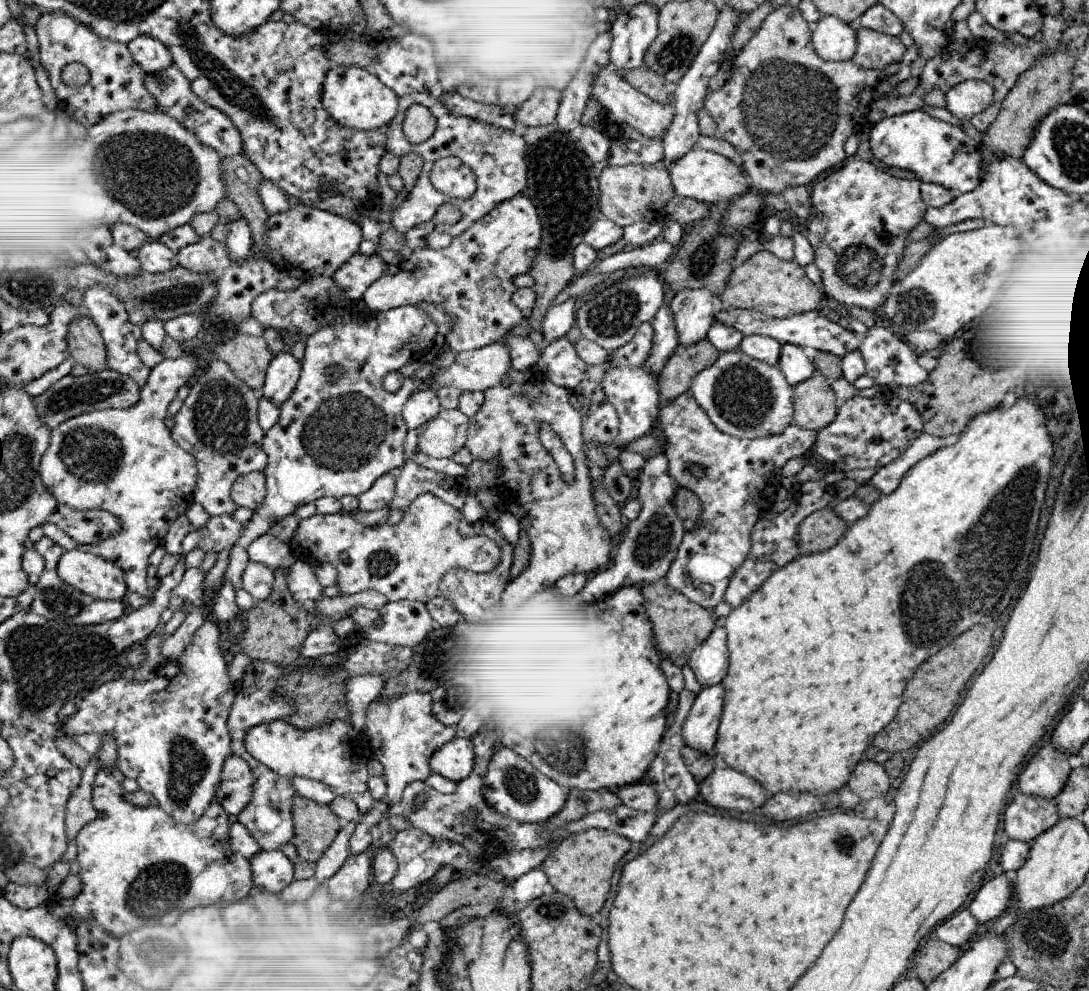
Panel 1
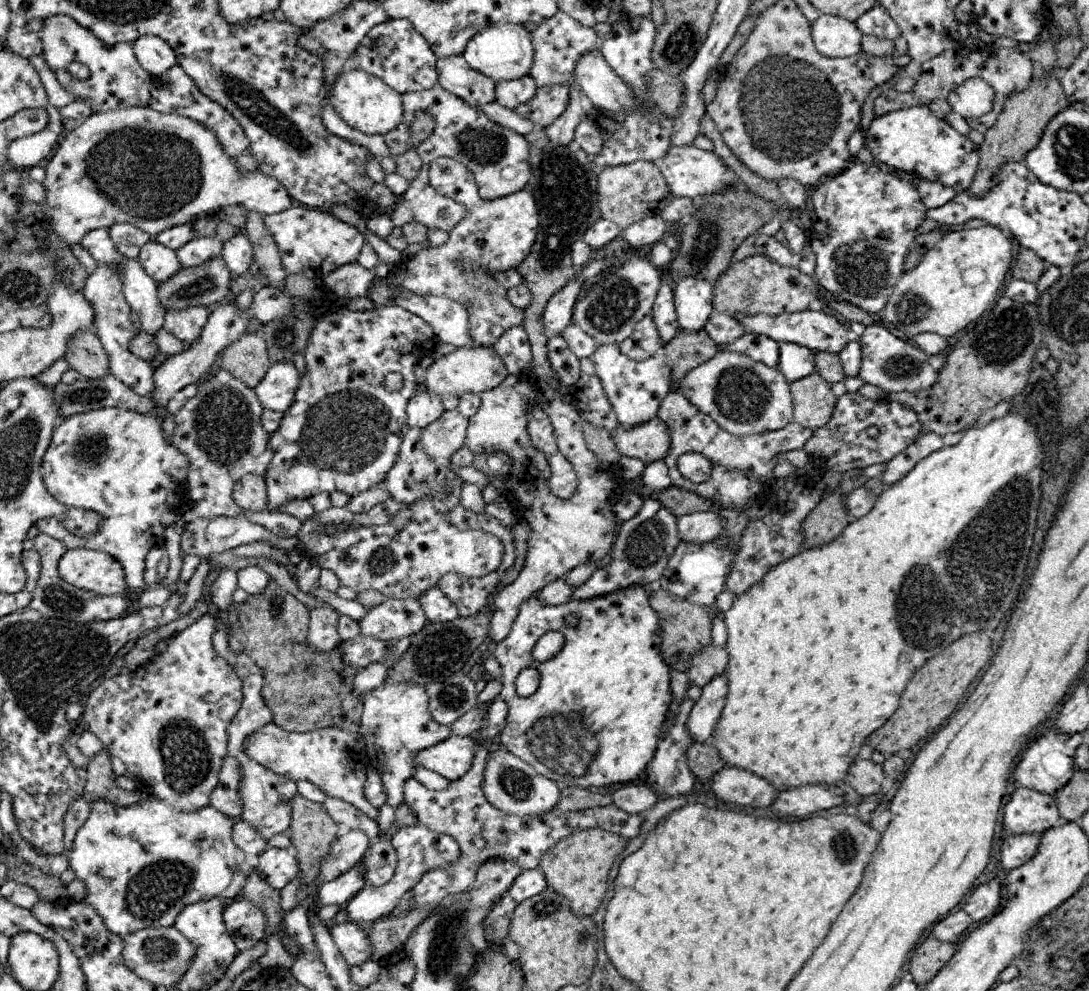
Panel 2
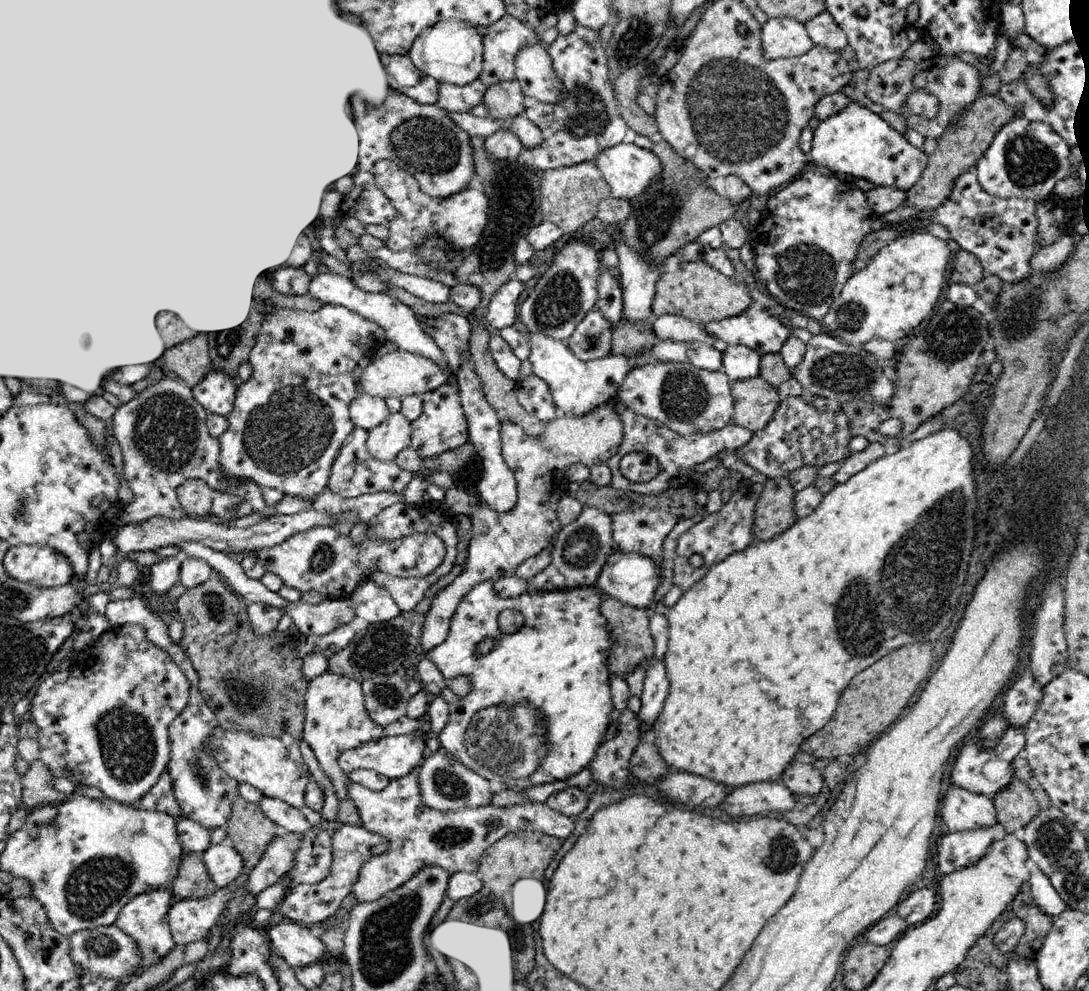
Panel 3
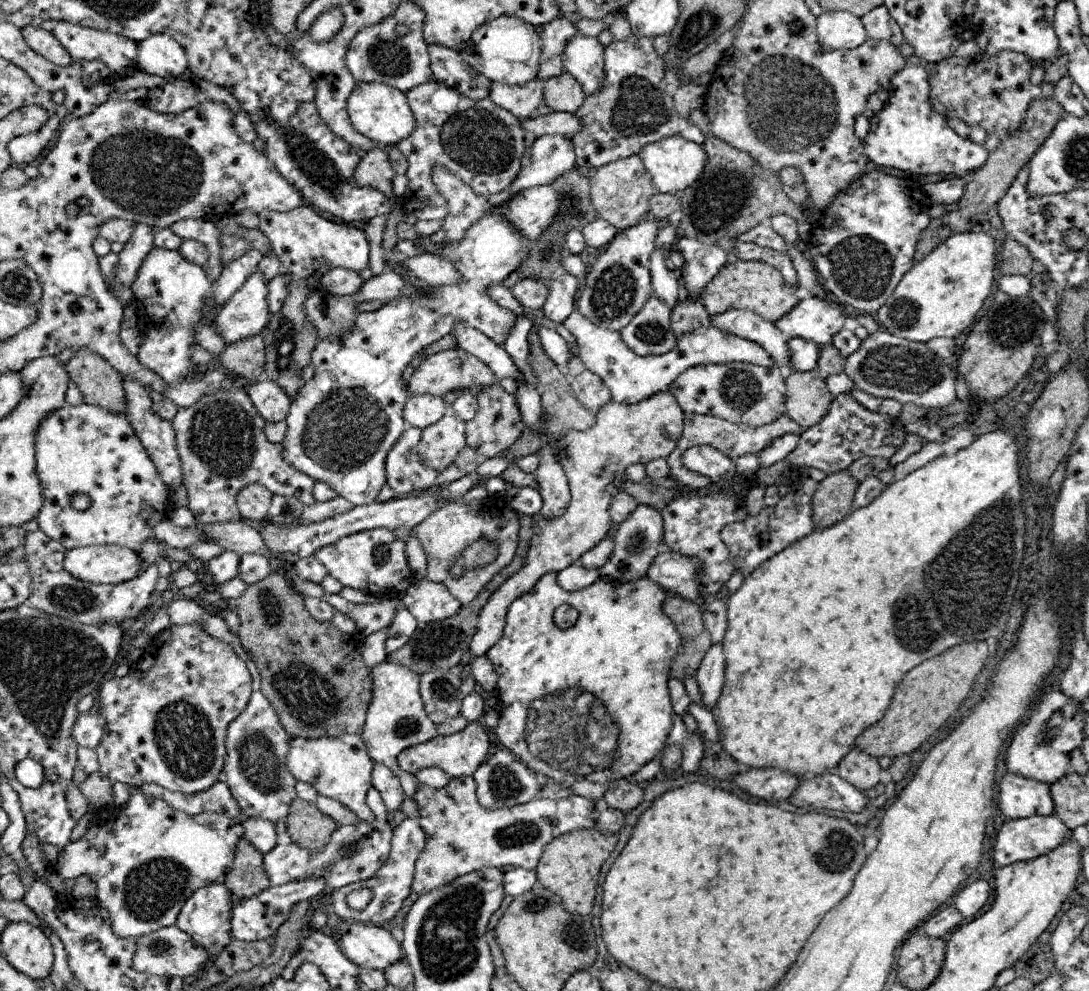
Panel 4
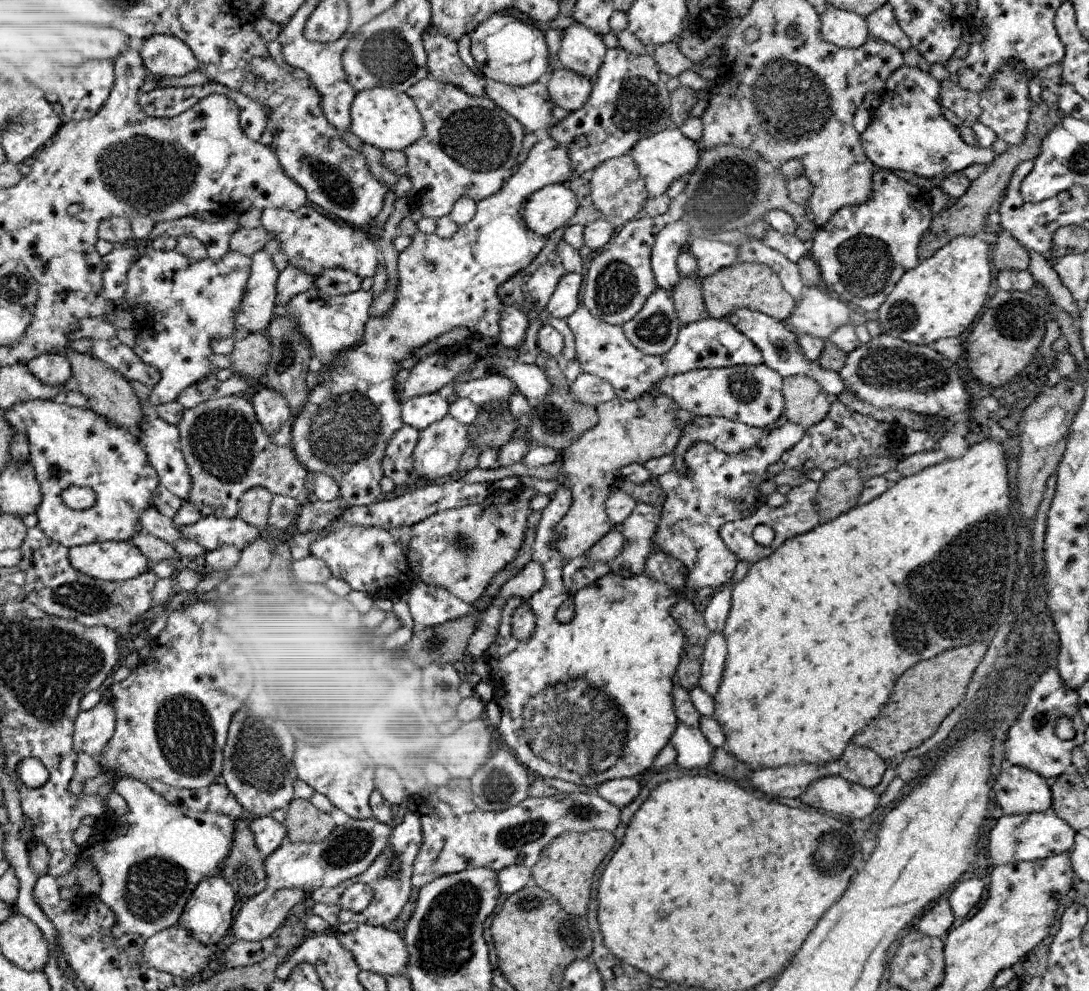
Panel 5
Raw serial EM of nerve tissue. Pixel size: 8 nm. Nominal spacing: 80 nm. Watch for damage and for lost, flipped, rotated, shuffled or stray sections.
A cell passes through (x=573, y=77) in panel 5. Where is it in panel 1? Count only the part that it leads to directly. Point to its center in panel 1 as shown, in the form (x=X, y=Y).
(x=543, y=108)

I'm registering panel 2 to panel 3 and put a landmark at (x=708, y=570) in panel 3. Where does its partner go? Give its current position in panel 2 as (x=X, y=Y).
(x=766, y=566)

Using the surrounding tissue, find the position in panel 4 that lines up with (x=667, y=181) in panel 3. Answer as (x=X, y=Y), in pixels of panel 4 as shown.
(x=721, y=177)

